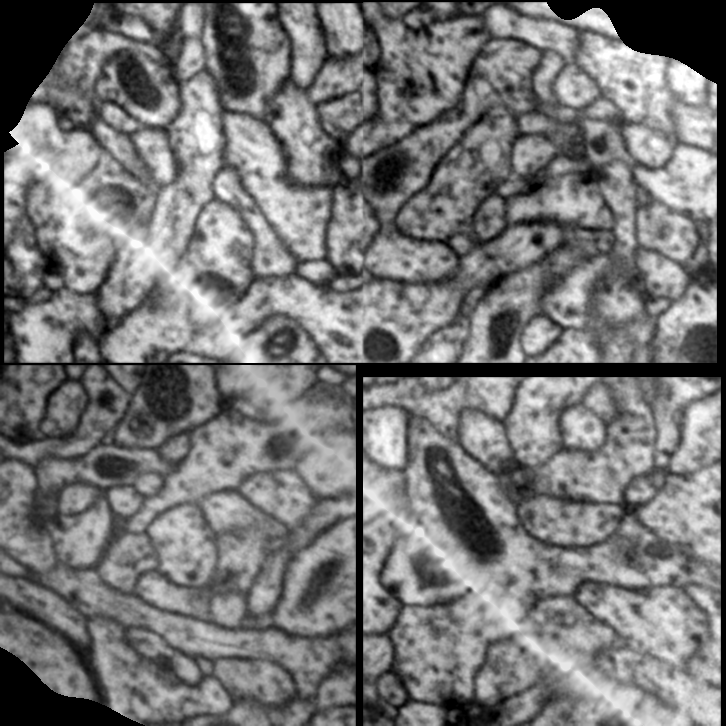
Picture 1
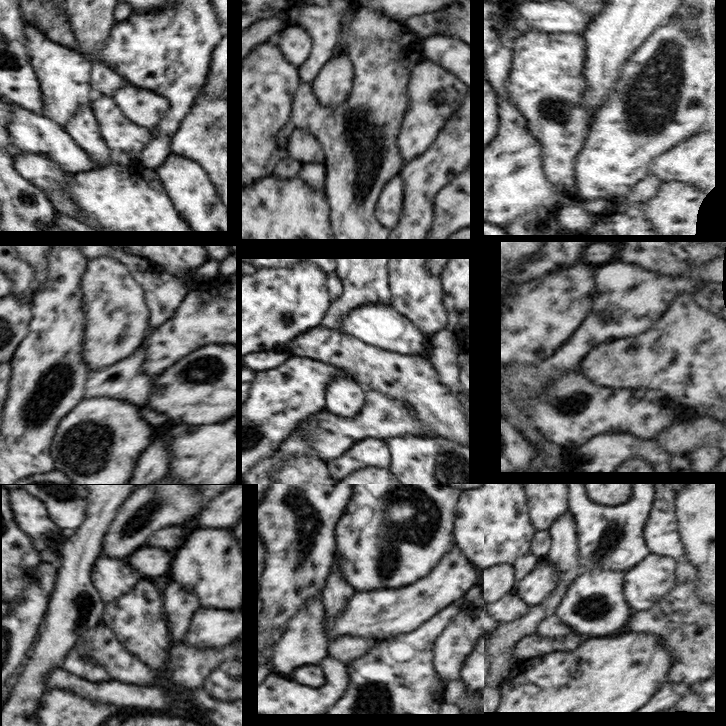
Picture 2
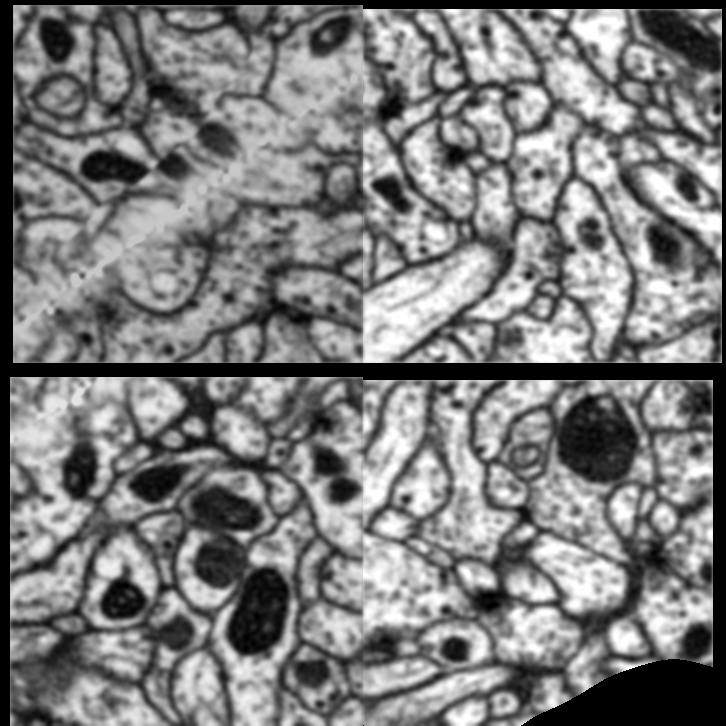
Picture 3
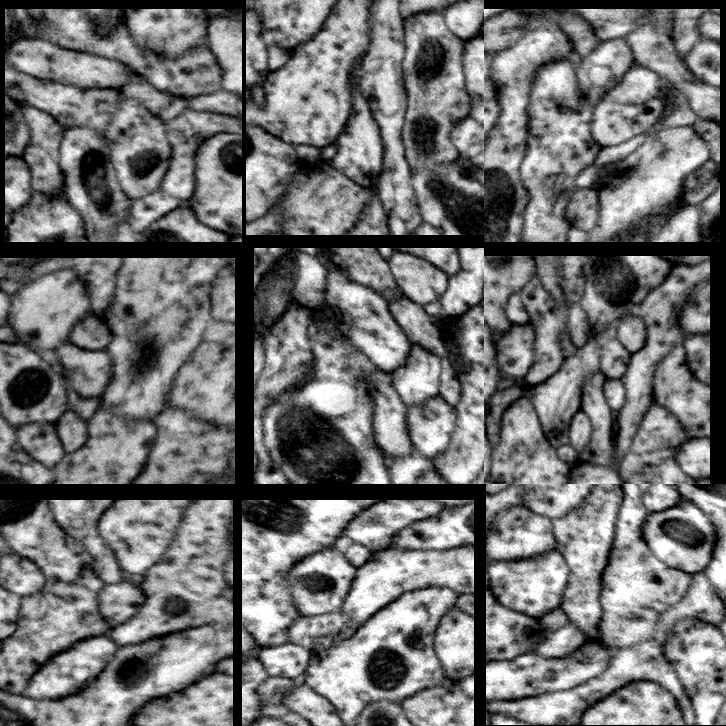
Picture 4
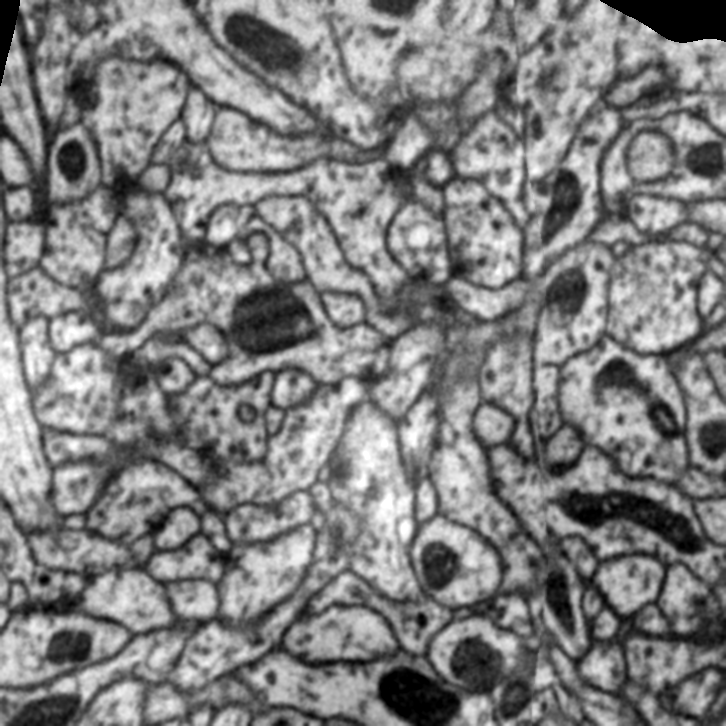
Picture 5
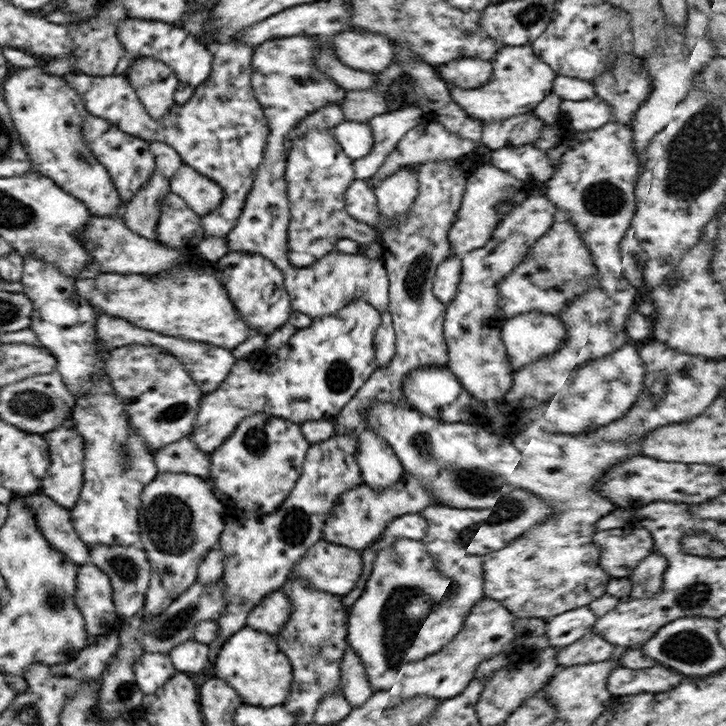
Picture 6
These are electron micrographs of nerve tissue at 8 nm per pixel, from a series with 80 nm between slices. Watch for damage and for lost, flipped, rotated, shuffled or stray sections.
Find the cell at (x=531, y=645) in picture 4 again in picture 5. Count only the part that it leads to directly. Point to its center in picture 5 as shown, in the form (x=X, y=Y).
(x=626, y=583)

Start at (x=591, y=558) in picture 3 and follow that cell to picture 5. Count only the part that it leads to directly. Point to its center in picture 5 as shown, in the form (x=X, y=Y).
(x=130, y=291)

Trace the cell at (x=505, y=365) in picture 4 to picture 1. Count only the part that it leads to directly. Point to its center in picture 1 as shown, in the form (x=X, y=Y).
(x=66, y=407)

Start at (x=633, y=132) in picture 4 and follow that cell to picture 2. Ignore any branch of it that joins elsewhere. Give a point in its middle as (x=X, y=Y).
(x=295, y=44)

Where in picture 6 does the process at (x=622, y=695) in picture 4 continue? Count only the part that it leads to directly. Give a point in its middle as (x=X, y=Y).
(x=388, y=724)

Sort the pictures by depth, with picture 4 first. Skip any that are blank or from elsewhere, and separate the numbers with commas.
4, 1, 6, 2, 5, 3

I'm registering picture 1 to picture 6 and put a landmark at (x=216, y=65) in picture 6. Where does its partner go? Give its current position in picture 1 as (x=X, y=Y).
(x=461, y=25)

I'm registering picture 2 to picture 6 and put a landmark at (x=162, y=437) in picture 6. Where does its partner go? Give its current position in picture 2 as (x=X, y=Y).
(x=96, y=367)

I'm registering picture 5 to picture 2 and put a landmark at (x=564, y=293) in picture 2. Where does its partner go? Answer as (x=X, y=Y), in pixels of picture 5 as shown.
(x=469, y=208)

